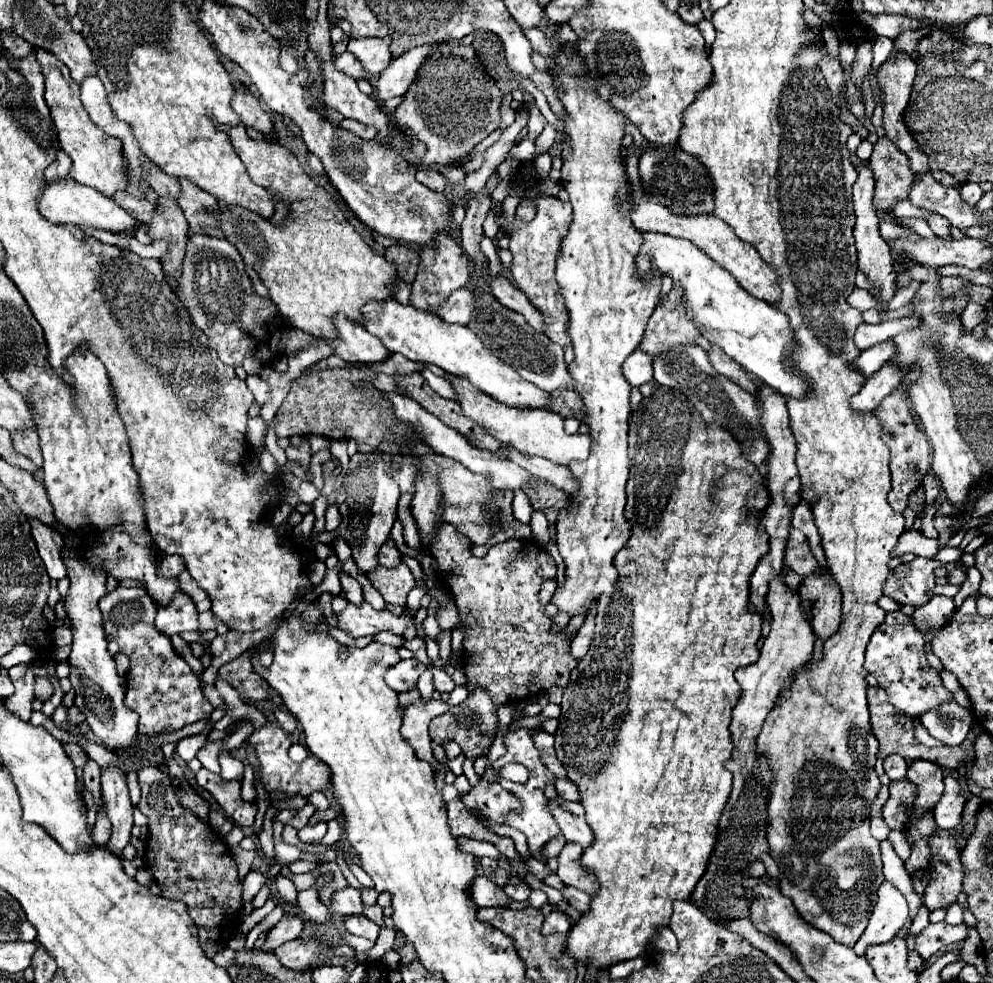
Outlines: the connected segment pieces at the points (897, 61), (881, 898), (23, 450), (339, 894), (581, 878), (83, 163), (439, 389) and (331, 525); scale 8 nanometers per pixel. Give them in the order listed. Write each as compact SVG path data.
M895 53L889 61L885 61L879 69L877 69L877 81L879 81L879 89L883 93L883 129L885 129L885 135L895 141L897 149L903 151L909 161L911 161L911 171L915 175L921 175L925 173L929 167L927 167L927 157L925 153L917 147L917 143L913 141L913 137L909 135L907 127L903 125L903 111L909 103L909 91L911 91L911 85L913 85L913 79L915 79L915 61L907 57L907 53Z
M887 879L877 889L877 905L871 913L869 925L861 939L855 943L855 953L865 955L867 945L885 943L895 937L895 933L907 923L909 907L905 897L899 893L895 885L891 885Z
M27 429L25 433L15 433L11 435L13 437L13 447L17 453L29 457L37 467L41 467L43 464L43 457L41 453L41 447L39 447L39 437L37 437L37 431L33 429Z
M345 887L333 893L333 909L339 915L363 915L361 895L353 887Z
M565 843L565 847L561 849L557 861L559 861L559 869L557 875L565 885L571 885L575 889L581 889L589 895L595 893L597 889L597 881L593 875L587 875L583 871L583 867L579 865L579 857L583 853L583 847L579 843Z
M37 49L37 61L45 75L45 101L51 109L51 117L59 135L61 149L71 157L71 177L83 185L99 189L103 195L113 195L115 191L123 191L127 179L123 177L123 157L121 157L121 141L117 137L101 131L89 117L79 99L79 85L69 77L69 69L45 49Z
M427 367L421 371L421 375L429 381L429 387L431 387L437 395L441 395L441 397L445 397L445 399L453 399L453 401L457 401L457 399L455 399L455 389L451 389L451 383L449 383L447 379L433 375Z
M329 505L329 507L327 507L325 521L327 521L327 525L325 525L325 531L327 531L327 533L335 531L335 529L341 525L341 513L339 513L337 505Z

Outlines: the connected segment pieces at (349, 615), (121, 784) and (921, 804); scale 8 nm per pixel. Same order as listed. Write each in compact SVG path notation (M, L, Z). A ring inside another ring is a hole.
M363 603L361 607L347 605L339 615L339 627L345 629L351 637L365 637L375 635L379 631L391 631L395 635L403 635L409 627L409 617L405 613L393 615L391 611L383 609L377 611L369 603Z
M109 767L101 773L103 803L107 807L107 817L113 825L109 843L105 845L109 853L123 859L123 849L129 845L133 829L133 805L129 801L129 791L125 783L125 773Z
M913 761L907 771L907 779L915 785L913 813L907 823L907 831L911 831L919 817L923 817L927 809L935 807L935 801L943 795L943 769L939 769L939 765L931 765L931 761Z

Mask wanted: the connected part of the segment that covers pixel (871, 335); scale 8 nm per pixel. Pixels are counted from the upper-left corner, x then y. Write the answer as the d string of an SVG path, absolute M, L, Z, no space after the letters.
M905 317L905 319L893 319L893 321L885 321L885 323L879 323L879 325L867 325L867 323L861 323L855 331L855 345L863 351L867 347L875 347L883 341L889 341L891 337L895 337L897 333L901 331L907 331L907 329L913 329L919 325L919 319L917 317Z

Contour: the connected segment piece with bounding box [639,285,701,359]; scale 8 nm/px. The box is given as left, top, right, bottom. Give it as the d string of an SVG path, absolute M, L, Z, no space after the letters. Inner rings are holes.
M673 285L649 317L639 349L655 359L673 345L697 345L699 337L699 329L695 329L695 321L691 321L683 297L679 297L679 285Z

